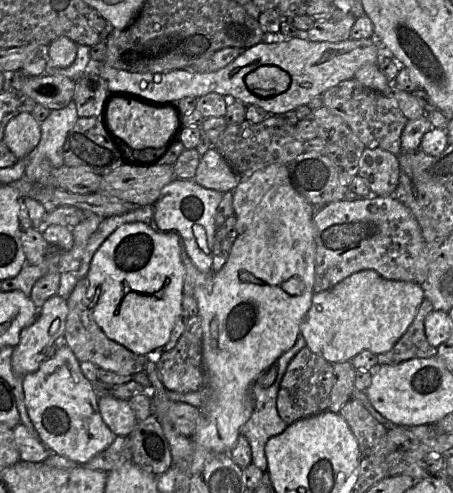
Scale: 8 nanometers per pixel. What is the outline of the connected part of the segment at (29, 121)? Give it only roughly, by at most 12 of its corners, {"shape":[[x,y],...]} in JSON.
{"shape":[[21,112],[6,124],[3,140],[18,159],[37,147],[40,123]]}

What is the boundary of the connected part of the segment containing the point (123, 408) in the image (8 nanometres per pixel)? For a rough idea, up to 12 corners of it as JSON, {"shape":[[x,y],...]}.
{"shape":[[102,395],[98,407],[116,436],[138,423],[127,400]]}

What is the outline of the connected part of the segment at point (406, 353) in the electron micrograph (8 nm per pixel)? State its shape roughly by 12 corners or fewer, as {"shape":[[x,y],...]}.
{"shape":[[424,298],[405,333],[378,365],[435,357],[425,336],[425,319],[433,310]]}

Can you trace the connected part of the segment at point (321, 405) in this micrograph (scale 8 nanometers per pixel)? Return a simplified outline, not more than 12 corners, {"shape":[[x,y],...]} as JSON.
{"shape":[[307,346],[276,399],[289,426],[327,411],[333,364]]}

